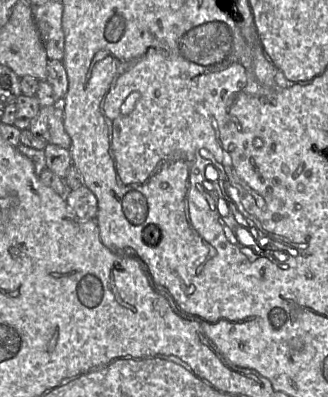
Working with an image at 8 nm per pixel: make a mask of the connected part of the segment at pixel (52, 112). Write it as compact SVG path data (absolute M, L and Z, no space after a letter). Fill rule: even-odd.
M62 102L49 107L40 107L36 117L31 121L28 130L49 144L69 150L71 138L64 127Z

